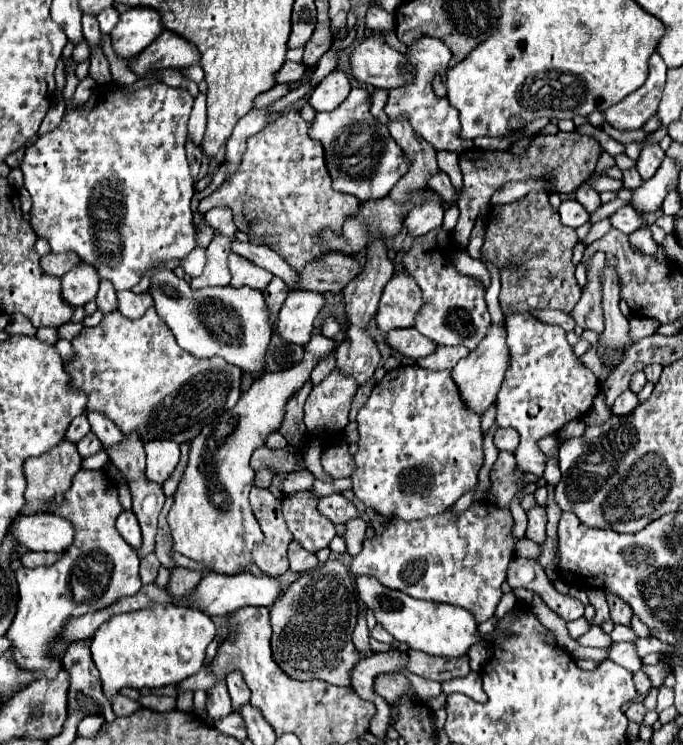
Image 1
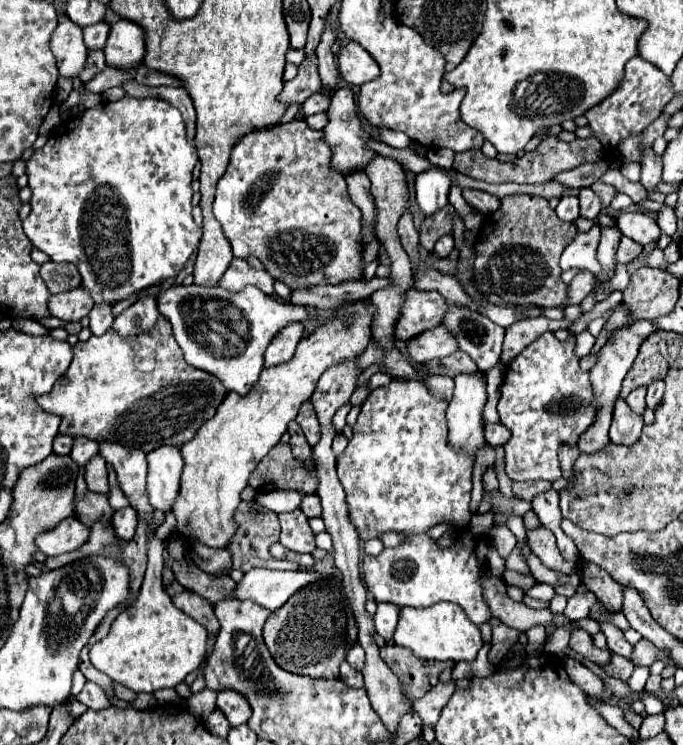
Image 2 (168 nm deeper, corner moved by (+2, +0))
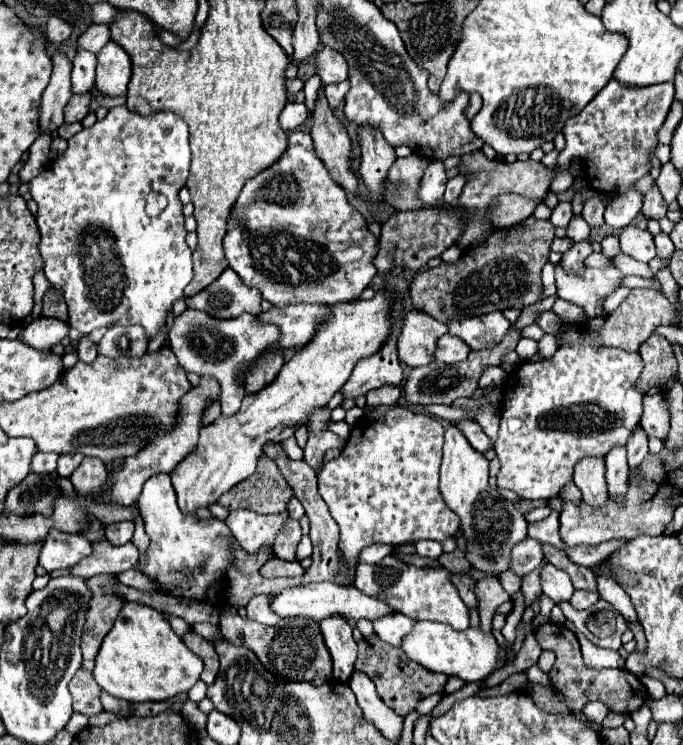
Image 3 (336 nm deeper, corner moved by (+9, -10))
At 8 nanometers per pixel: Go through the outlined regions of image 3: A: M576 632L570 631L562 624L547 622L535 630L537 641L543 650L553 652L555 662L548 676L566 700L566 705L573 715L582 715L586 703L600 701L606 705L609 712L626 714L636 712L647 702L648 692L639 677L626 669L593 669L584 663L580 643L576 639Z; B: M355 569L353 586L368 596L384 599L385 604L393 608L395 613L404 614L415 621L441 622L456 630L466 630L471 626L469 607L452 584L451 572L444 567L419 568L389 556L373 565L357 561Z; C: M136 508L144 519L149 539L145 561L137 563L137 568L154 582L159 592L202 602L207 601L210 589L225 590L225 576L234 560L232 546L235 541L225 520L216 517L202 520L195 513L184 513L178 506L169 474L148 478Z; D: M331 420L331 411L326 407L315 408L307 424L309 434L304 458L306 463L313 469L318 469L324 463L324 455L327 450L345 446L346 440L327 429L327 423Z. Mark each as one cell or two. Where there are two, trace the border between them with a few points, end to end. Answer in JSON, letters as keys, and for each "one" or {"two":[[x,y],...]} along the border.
{"A":"one","B":"one","C":"one","D":"one"}

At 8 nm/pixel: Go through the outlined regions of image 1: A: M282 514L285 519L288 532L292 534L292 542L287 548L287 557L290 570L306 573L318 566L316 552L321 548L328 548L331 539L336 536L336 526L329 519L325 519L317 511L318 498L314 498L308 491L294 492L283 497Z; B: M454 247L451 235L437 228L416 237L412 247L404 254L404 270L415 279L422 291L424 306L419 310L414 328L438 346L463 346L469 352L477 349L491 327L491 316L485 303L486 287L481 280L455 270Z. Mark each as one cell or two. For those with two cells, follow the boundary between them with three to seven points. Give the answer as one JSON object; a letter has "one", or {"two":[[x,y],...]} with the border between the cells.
{"A":{"two":[[292,541],[296,541],[303,548],[314,553]]},"B":"one"}

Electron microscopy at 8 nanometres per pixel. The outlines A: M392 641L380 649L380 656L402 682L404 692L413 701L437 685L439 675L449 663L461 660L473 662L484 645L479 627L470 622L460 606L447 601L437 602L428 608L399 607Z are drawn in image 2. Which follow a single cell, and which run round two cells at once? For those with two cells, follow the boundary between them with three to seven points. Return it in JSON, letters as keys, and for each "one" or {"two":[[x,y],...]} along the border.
{"A":{"two":[[392,642],[407,647],[418,657],[425,660],[445,660],[449,662]]}}

